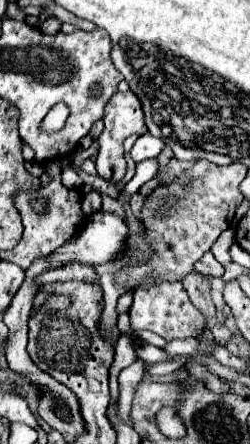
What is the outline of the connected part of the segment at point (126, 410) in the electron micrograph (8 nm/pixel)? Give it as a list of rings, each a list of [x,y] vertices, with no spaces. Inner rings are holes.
[[[136,359],[132,365],[120,371],[118,383],[120,383],[120,399],[118,399],[118,415],[130,423],[130,407],[134,399],[134,385],[138,385],[144,377],[144,363],[142,359]]]

